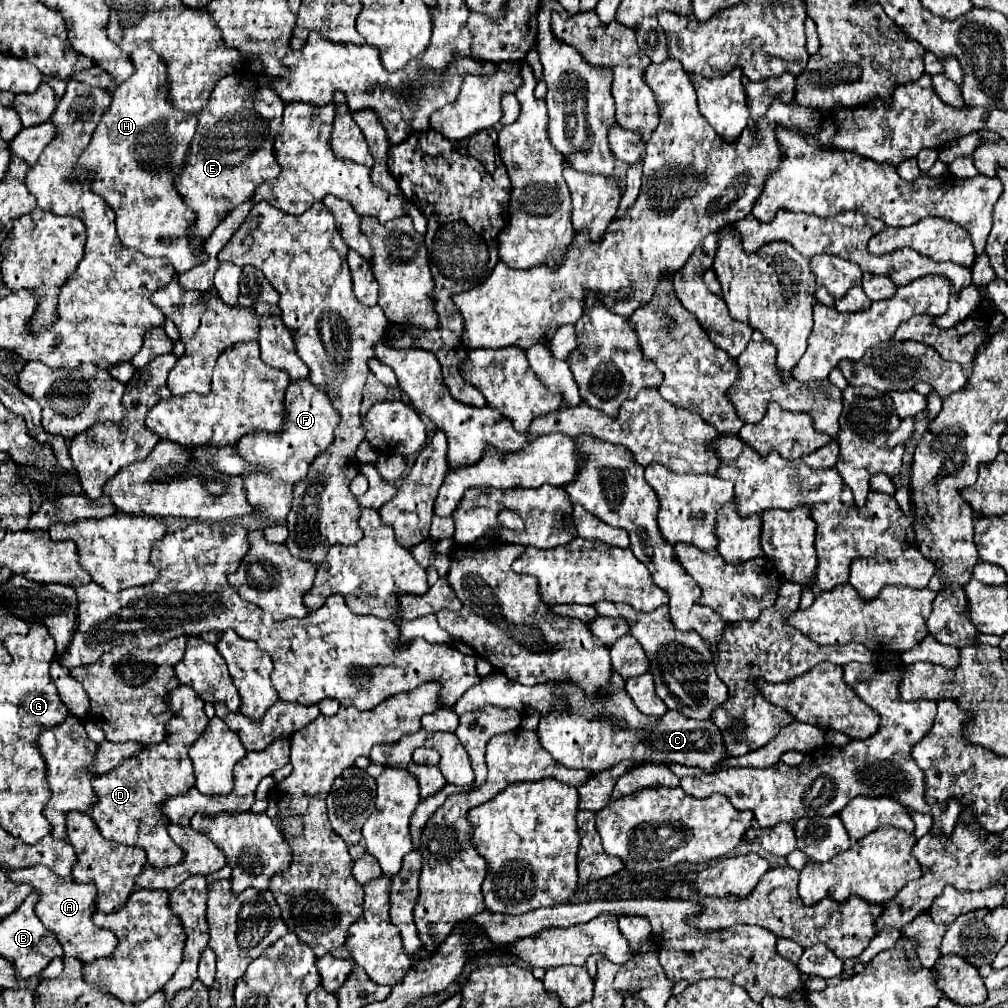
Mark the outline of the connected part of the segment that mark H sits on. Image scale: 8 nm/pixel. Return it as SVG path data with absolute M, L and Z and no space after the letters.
M137 47L131 53L131 63L135 67L135 73L125 83L115 87L111 105L101 117L101 123L97 125L89 147L77 159L73 175L77 175L77 181L87 181L93 193L107 199L109 207L115 211L117 235L125 247L141 251L147 257L165 257L171 261L177 273L183 273L207 259L205 255L193 255L189 249L187 227L193 223L193 211L183 205L181 195L173 187L173 181L177 173L181 173L181 167L185 163L189 143L195 135L197 117L185 117L179 111L173 111L173 107L169 107L165 61L157 57L151 47Z

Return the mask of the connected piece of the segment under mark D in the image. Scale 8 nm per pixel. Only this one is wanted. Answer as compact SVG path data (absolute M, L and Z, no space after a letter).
M179 685L177 689L173 689L165 697L165 705L173 713L173 719L185 721L187 727L173 729L171 725L167 725L167 737L159 745L149 745L137 755L125 759L113 771L95 775L91 779L91 787L95 791L91 817L95 819L101 835L123 845L141 847L153 867L177 865L183 859L183 851L167 835L169 819L165 819L165 815L159 811L159 803L163 803L171 795L185 793L195 785L187 747L191 747L199 739L209 723L203 711L203 699L189 685Z

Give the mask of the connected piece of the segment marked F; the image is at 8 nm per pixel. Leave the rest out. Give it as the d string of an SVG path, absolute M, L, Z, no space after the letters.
M309 379L291 383L285 393L285 421L281 433L255 431L245 435L237 443L239 455L253 467L251 473L243 473L247 501L253 505L253 515L263 527L279 525L287 519L291 509L293 487L305 479L313 459L333 443L333 431L337 427L337 411L329 403L325 391L311 387Z

